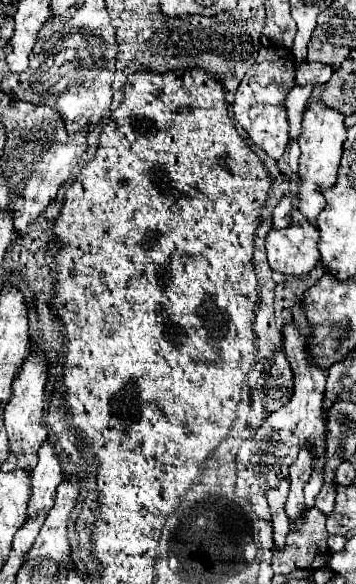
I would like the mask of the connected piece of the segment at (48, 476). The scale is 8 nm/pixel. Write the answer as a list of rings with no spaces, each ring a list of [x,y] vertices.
[[[44,441],[38,451],[38,465],[32,471],[32,497],[28,505],[28,517],[36,515],[38,511],[54,505],[56,487],[64,481],[64,473],[60,467],[60,457],[54,451],[50,441]]]

